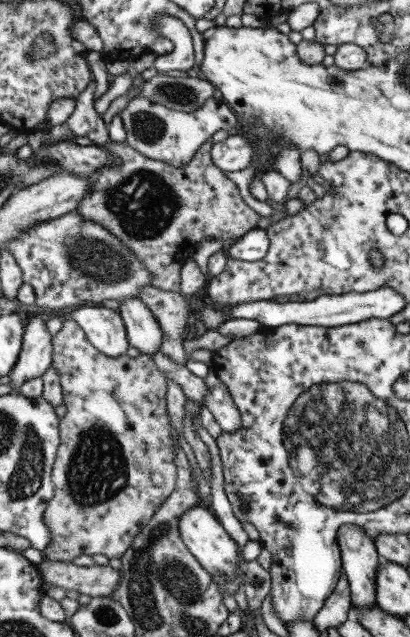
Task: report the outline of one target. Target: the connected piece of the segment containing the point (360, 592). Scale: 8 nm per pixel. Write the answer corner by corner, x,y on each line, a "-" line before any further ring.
346,524
338,527
337,547
341,570
348,581
352,608
376,607
374,577
380,558
373,540
360,527

